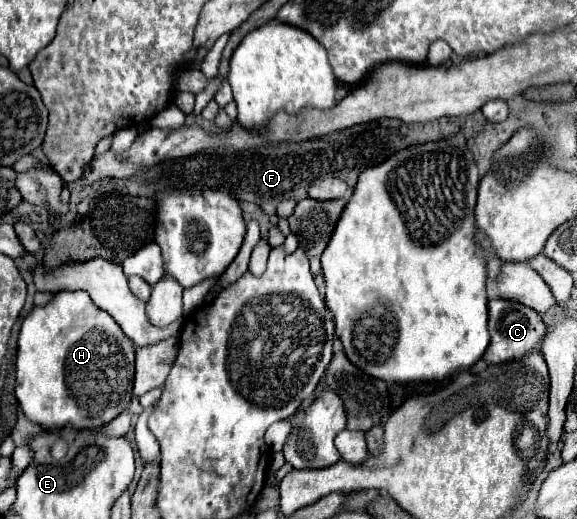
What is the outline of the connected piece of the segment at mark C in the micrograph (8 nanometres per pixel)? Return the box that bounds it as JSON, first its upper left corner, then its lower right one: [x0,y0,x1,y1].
[470,300,546,374]

